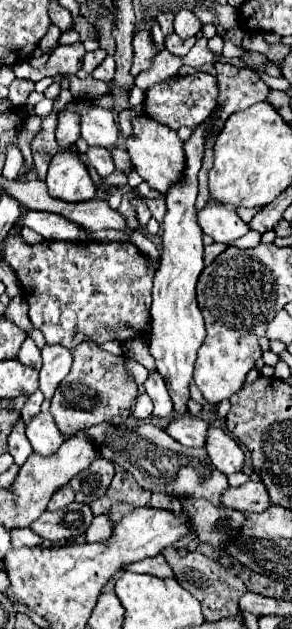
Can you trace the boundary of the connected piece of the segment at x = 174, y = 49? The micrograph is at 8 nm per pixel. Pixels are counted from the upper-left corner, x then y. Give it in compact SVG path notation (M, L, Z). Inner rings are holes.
M172 34L172 36L166 38L166 48L168 48L172 54L176 54L176 56L186 56L194 44L196 44L196 38L186 38L186 40L182 40L182 38L178 38L176 34Z

